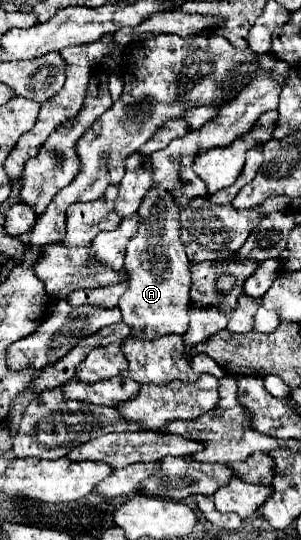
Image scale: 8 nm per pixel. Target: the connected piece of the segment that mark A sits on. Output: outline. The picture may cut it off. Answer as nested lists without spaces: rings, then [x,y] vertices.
[[[269,77],[255,79],[249,83],[237,97],[227,101],[219,113],[209,119],[201,129],[187,133],[181,139],[171,141],[165,149],[153,153],[149,157],[153,187],[143,197],[137,217],[139,227],[137,233],[127,243],[125,253],[125,271],[129,275],[129,289],[119,301],[119,309],[123,313],[123,321],[133,329],[131,335],[141,339],[155,339],[159,335],[185,333],[187,305],[189,305],[189,285],[191,285],[191,269],[189,259],[185,257],[185,249],[179,239],[179,205],[173,197],[173,191],[181,189],[181,159],[195,157],[201,151],[215,147],[229,147],[237,137],[249,133],[259,119],[269,109],[277,109],[281,87]]]

